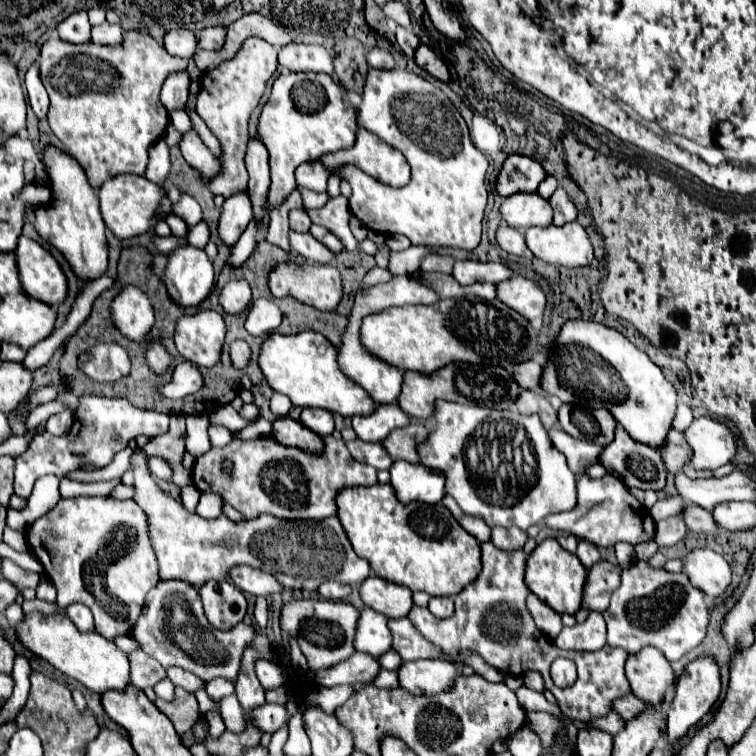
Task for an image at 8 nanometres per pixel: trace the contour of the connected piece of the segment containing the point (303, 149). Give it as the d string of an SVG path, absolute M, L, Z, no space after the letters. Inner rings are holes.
M284 72L280 74L274 84L268 102L262 108L260 122L258 122L258 136L264 140L268 152L270 152L270 174L272 174L272 186L266 196L266 208L262 220L254 218L240 240L236 242L230 264L242 264L254 250L260 236L266 234L270 212L278 208L296 188L294 186L294 170L298 164L306 160L316 160L324 154L338 152L352 148L356 142L356 110L352 106L344 104L342 96L342 84L336 82L328 74L316 74L316 72Z

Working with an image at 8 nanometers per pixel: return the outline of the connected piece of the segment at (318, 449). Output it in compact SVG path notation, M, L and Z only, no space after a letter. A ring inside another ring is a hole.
M292 418L276 420L272 436L284 446L300 448L300 450L312 452L312 454L324 452L324 440L316 432L312 432L310 428L304 428L304 424L298 424Z

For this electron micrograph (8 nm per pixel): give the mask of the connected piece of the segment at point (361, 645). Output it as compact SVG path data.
M368 606L360 610L360 624L356 630L356 650L368 652L372 656L382 656L392 648L392 632L388 628L388 618Z

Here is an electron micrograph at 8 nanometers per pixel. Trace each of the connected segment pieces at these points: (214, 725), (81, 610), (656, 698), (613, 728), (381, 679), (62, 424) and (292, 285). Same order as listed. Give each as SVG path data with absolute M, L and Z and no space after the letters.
M210 710L208 714L206 714L206 720L208 720L208 726L210 726L210 734L212 736L220 736L222 732L224 732L224 722L222 722L222 718L218 716L218 712L214 712L214 710Z
M72 604L66 608L66 616L82 630L82 632L88 632L88 630L94 630L94 618L92 618L92 612L88 606L84 604Z
M644 646L626 660L626 678L630 682L632 694L652 706L660 706L668 686L674 684L676 676L670 662L658 648Z
M610 712L610 714L604 716L602 720L592 720L592 724L598 726L598 728L602 728L604 732L608 732L608 734L612 734L612 736L616 736L616 734L626 726L624 718L618 716L616 712Z
M382 670L380 676L376 676L376 680L372 682L376 688L398 688L398 672L390 672L390 670Z
M60 412L60 414L52 414L52 416L48 418L46 428L48 428L50 434L54 434L54 436L62 436L62 434L66 434L66 432L70 430L72 422L74 422L74 420L72 420L72 414L68 414L68 412Z
M298 264L274 268L270 290L278 298L290 294L320 312L334 312L342 300L340 272L322 264L318 264L318 268L304 268Z

